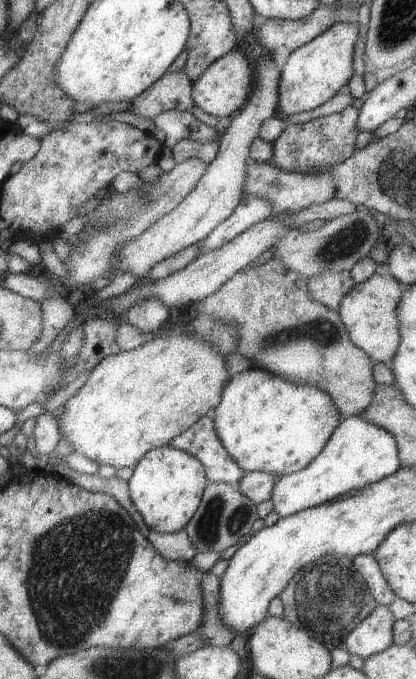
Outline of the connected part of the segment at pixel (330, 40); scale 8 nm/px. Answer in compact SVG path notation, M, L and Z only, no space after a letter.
M357 20L347 23L337 22L310 42L294 49L281 72L279 114L286 118L290 114L314 110L335 94L346 91L350 79L354 76L352 62L358 38L360 38L360 26Z

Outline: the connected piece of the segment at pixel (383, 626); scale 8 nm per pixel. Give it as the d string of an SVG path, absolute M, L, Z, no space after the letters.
M377 605L352 632L348 633L345 649L350 655L363 659L382 652L393 644L394 621L394 615L388 605Z

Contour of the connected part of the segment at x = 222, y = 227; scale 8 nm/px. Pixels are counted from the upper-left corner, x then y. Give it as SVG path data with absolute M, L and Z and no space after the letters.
M243 195L235 211L198 243L203 246L203 252L220 248L247 228L273 215L273 208L268 199Z

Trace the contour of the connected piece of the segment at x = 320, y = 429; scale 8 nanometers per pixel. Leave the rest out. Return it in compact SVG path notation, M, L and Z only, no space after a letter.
M256 366L235 373L228 379L221 392L220 404L212 415L221 443L242 470L264 471L276 477L306 468L324 450L328 439L343 420L328 392L312 385L292 384Z

